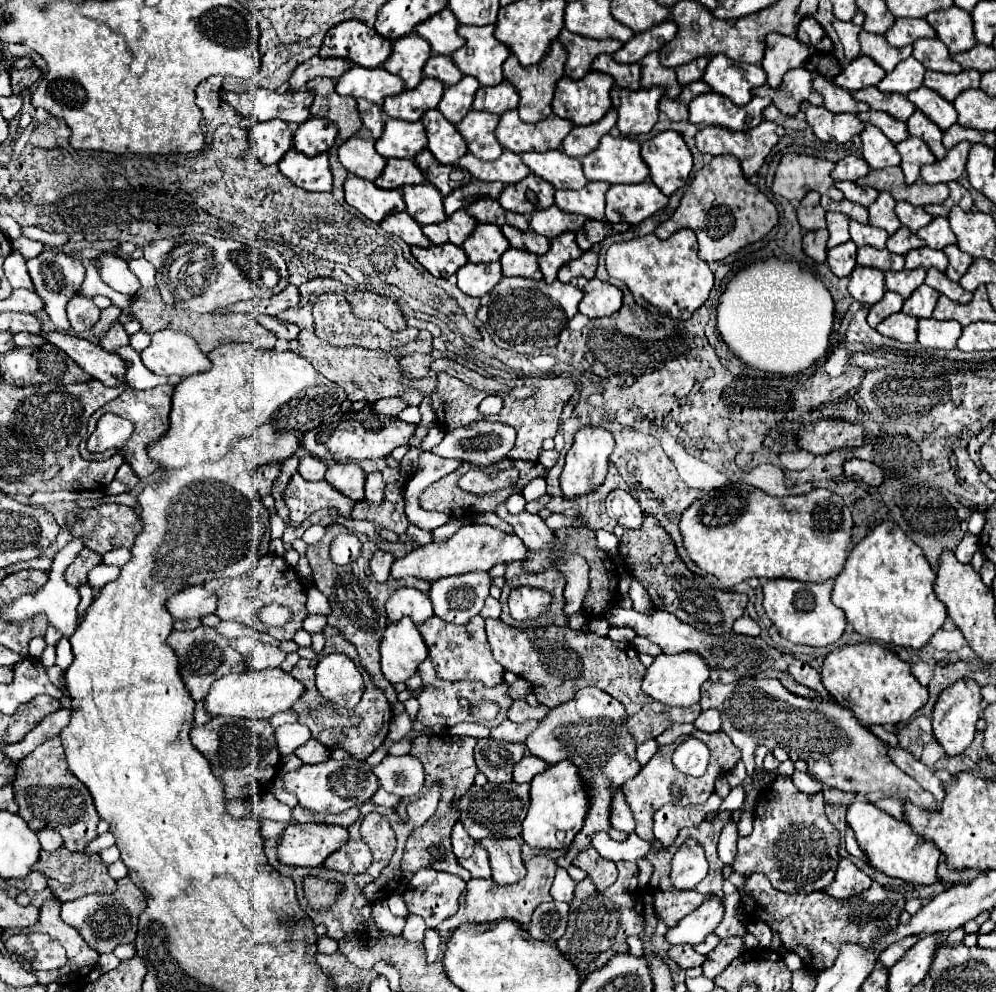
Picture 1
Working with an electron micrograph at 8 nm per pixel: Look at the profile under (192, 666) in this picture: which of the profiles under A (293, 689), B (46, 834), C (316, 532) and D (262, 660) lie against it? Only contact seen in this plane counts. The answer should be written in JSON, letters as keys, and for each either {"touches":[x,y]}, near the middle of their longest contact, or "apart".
{"A":{"touches":[222,677]},"B":"apart","C":"apart","D":{"touches":[238,653]}}

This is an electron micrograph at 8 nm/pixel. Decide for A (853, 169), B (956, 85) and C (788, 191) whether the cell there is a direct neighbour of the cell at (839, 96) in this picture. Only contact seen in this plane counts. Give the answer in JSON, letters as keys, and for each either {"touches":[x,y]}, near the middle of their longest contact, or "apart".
{"A":"apart","B":"apart","C":"apart"}

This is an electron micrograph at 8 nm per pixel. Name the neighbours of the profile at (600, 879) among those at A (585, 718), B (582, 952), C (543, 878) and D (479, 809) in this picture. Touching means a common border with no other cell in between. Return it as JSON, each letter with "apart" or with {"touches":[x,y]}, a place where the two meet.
{"A":{"touches":[580,852]},"B":{"touches":[609,885]},"C":"apart","D":"apart"}

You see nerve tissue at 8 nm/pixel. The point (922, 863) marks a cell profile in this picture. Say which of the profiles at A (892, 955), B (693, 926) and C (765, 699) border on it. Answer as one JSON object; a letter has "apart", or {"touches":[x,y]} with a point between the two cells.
{"A":"apart","B":"apart","C":{"touches":[866,800]}}

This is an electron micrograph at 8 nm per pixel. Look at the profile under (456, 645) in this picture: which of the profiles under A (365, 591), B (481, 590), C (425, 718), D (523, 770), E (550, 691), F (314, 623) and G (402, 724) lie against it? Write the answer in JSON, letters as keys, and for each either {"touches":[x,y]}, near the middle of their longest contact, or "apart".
{"A":"apart","B":{"touches":[455,623]},"C":{"touches":[460,680]},"D":"apart","E":{"touches":[490,648]},"F":"apart","G":"apart"}

